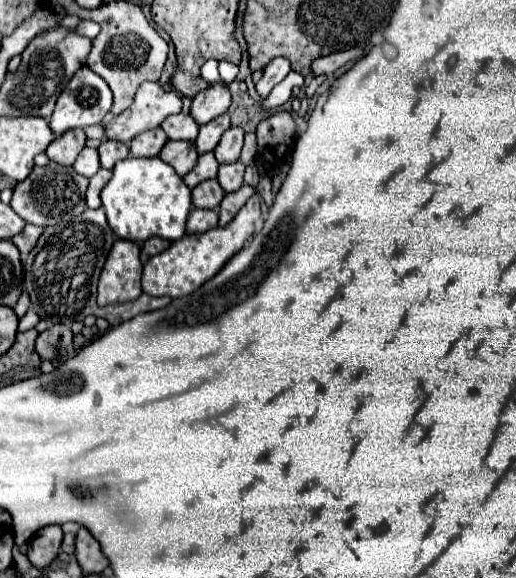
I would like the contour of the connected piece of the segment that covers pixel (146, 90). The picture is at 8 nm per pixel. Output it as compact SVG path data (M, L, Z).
M143 82L133 104L119 116L105 120L105 136L129 144L137 134L157 128L167 116L181 112L181 98L157 82Z

